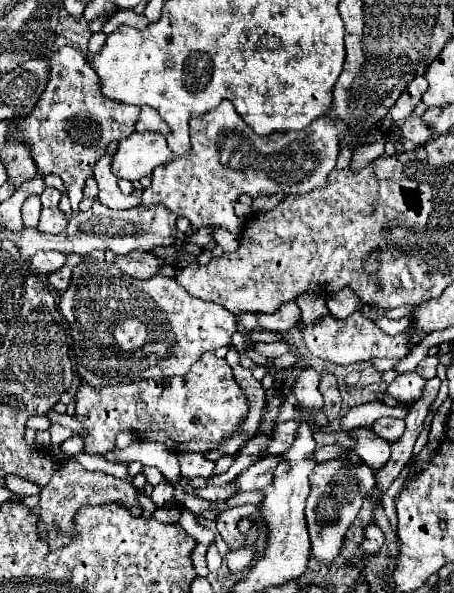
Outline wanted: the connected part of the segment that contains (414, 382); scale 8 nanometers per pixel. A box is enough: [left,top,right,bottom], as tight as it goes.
[388,372,426,404]

